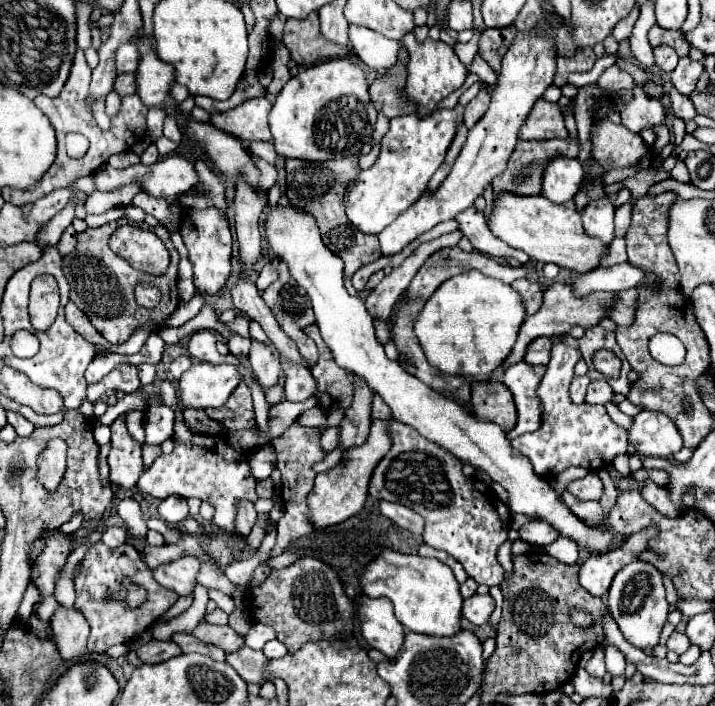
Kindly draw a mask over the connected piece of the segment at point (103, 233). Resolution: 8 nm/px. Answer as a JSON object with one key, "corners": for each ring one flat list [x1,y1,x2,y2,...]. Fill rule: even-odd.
{"corners":[[127,219,113,221,113,223,107,223,97,229,87,227,83,233,77,235,77,247,73,249,73,253,63,257,63,273,71,285,71,301,89,317,93,327,113,345,127,341,139,325,145,325,149,321,161,323,163,317,169,317,179,305,179,297,177,297,177,289,175,289,177,287,179,253,171,243,167,228,164,225,158,225,154,228,154,232,168,249,169,255,171,255,171,265,163,275,155,277,155,275,145,275,143,271,135,271,135,269,127,267,127,261,119,259,109,249,109,243,107,243,109,235,113,233,113,229,117,229,123,223,127,223],[139,283,155,283,163,291,163,297,155,309,143,309,135,303,133,291,135,291,135,285,139,285]]}

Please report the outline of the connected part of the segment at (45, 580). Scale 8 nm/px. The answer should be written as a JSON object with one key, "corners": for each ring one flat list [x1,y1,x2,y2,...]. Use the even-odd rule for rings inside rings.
{"corners":[[51,531,47,533,45,541,45,551,39,555,37,563,31,569,31,579,35,581,35,585,41,591,41,597,53,595,55,589,55,579,59,575,59,571,65,565,65,559,71,553,71,541,67,535,59,533,59,531]]}

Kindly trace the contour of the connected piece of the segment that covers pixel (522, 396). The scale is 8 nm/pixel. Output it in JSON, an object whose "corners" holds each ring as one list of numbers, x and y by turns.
{"corners":[[515,363,505,369,503,383,511,389,517,405,517,425,507,433,507,439,515,439,523,433,533,433,541,425,543,407,539,407,537,387,545,373,545,367,533,367,527,363]]}

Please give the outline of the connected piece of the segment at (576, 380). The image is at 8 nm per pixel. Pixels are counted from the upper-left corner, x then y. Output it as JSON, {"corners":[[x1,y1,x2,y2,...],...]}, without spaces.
{"corners":[[583,375,583,377,573,377,571,381,571,387,569,387,569,395,571,395,571,401,573,403,583,403,583,397,585,397,585,391,587,391,587,385,589,385,589,377]]}

